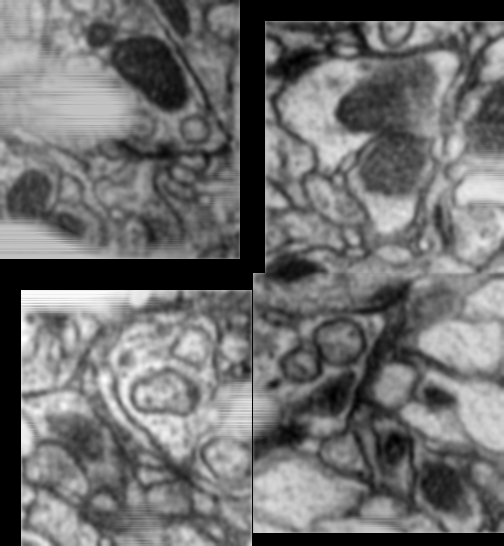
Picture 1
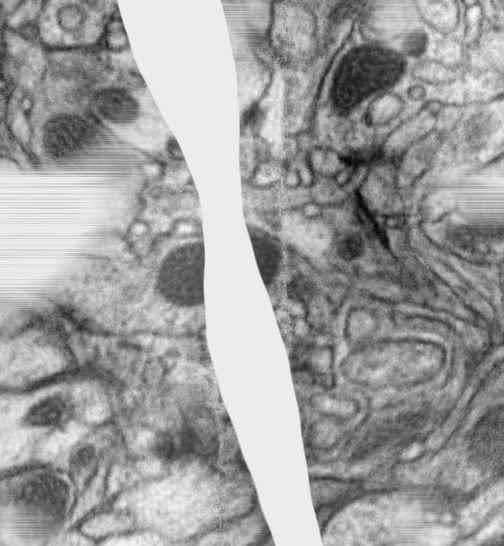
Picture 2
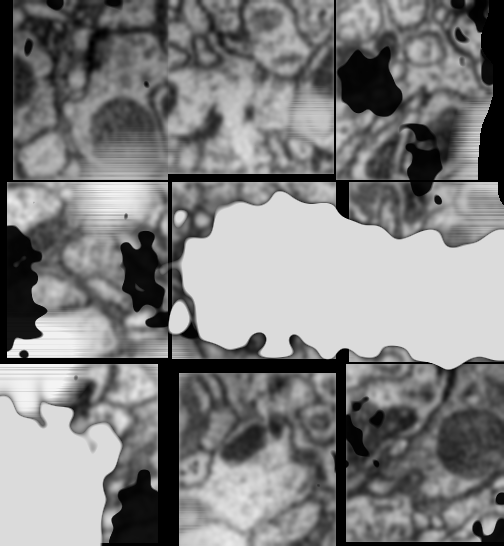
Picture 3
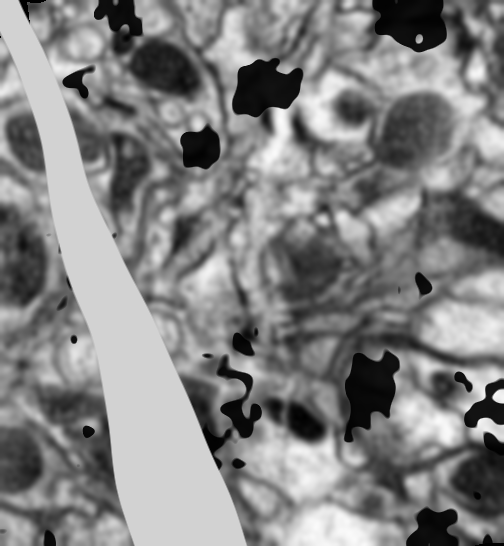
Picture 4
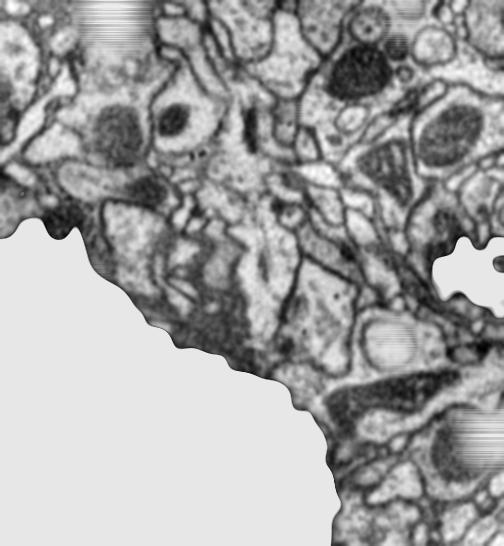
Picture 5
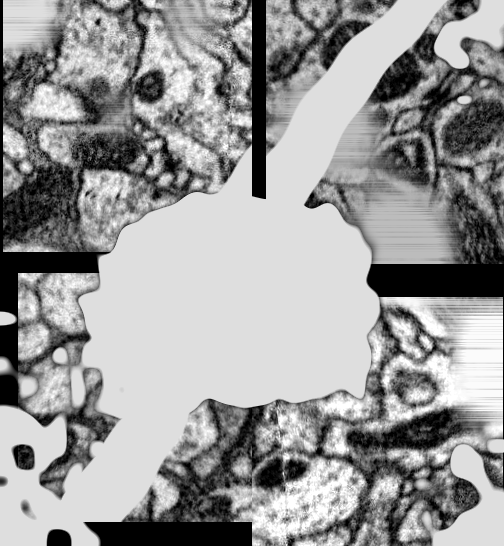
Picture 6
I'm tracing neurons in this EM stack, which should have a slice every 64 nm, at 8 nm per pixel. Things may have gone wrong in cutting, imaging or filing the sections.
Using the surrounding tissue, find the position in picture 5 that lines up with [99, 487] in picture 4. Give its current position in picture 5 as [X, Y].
[363, 474]

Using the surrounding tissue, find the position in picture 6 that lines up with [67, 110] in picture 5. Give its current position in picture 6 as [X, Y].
[49, 74]

